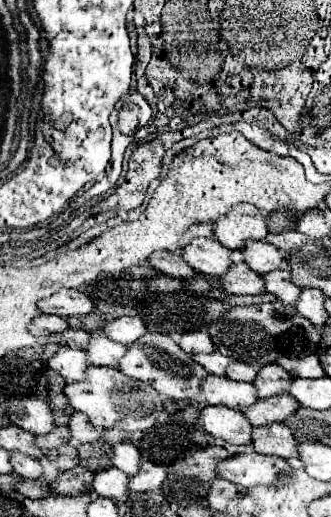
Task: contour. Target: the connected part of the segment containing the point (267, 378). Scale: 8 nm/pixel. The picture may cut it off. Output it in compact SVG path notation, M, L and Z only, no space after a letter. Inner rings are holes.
M267 363L257 371L253 385L257 389L257 395L263 399L263 397L269 397L269 395L285 393L289 379L293 379L293 377L287 371L283 371L283 367L279 367L277 363Z

